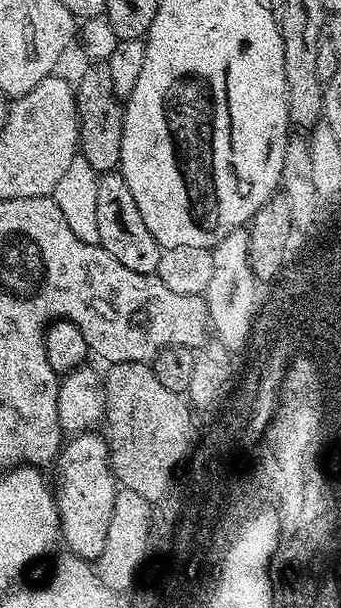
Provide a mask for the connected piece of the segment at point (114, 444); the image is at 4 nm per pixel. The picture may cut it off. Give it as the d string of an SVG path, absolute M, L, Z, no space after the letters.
M124 362L109 365L105 370L107 372L104 372L106 397L104 435L110 445L110 468L114 471L114 479L121 487L140 494L140 498L151 502L162 500L170 492L174 471L181 464L182 468L184 461L191 455L190 435L194 432L194 420L190 417L191 405L183 393L167 390L157 380L154 369L149 363Z

